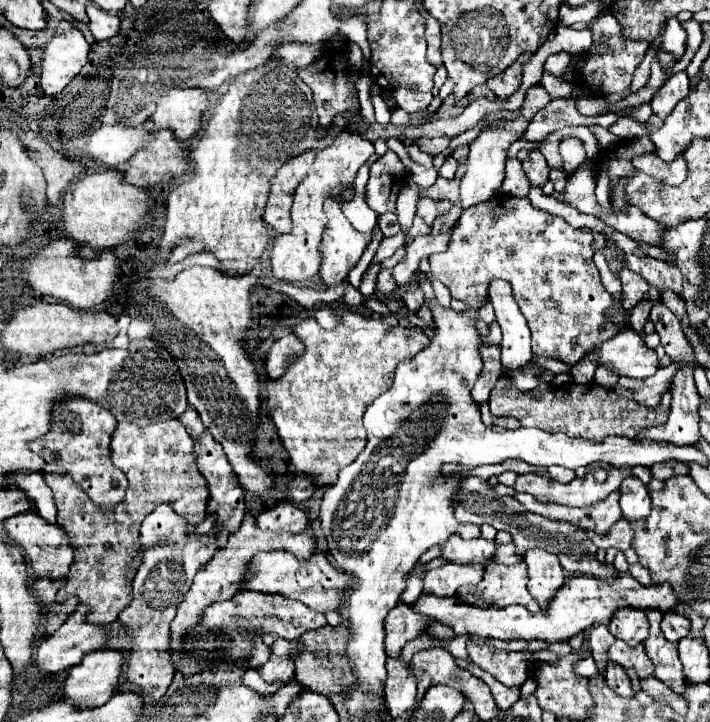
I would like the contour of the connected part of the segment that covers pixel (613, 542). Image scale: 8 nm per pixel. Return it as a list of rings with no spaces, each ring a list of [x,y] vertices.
[[[619,519],[619,521],[615,523],[613,531],[609,531],[607,535],[597,535],[597,533],[593,533],[593,531],[585,531],[585,529],[581,529],[581,531],[589,535],[591,543],[593,543],[597,549],[617,547],[619,551],[625,551],[625,549],[631,547],[633,537],[635,537],[635,533],[633,533],[629,521],[625,521],[625,519]]]

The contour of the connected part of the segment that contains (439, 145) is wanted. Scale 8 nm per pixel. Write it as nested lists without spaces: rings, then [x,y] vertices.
[[[417,139],[417,145],[421,147],[421,151],[429,153],[429,155],[437,155],[443,153],[449,147],[449,139]]]

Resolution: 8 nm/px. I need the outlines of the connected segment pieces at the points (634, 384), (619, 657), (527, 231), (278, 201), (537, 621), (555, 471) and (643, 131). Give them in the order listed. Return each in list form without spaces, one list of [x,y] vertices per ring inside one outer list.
[[[673,361],[669,367],[661,367],[653,377],[647,377],[647,379],[619,377],[613,391],[625,399],[633,399],[647,407],[657,407],[659,399],[663,397],[665,391],[669,391],[671,381],[681,367],[685,367],[685,363]]]
[[[615,641],[615,643],[609,647],[609,661],[615,661],[615,663],[619,663],[619,665],[623,665],[623,667],[633,667],[639,677],[649,677],[649,675],[653,675],[653,663],[651,663],[651,659],[645,655],[643,645],[629,647],[629,645],[623,643],[623,641]]]
[[[501,193],[461,213],[451,233],[447,251],[435,253],[429,257],[431,269],[429,273],[425,273],[425,279],[441,281],[451,291],[453,299],[461,299],[465,303],[479,305],[479,307],[487,301],[489,279],[499,277],[509,281],[513,285],[513,297],[531,329],[533,353],[555,357],[567,365],[575,365],[593,345],[625,331],[629,327],[629,317],[631,317],[631,311],[623,309],[623,315],[625,315],[623,323],[607,321],[605,311],[615,309],[617,299],[611,293],[607,293],[601,283],[599,269],[593,261],[591,245],[593,245],[593,233],[589,229],[573,229],[561,217],[535,209],[529,203],[529,199],[509,197]]]
[[[305,151],[289,161],[285,161],[275,177],[271,179],[271,191],[269,191],[269,201],[265,207],[265,223],[273,227],[277,233],[289,233],[291,231],[291,203],[293,203],[293,193],[297,185],[303,181],[307,175],[309,165],[315,159],[315,151]]]
[[[621,573],[617,579],[593,579],[593,577],[571,577],[551,599],[549,609],[539,611],[537,615],[527,611],[521,605],[509,605],[503,609],[495,607],[475,607],[467,603],[459,603],[455,597],[437,597],[423,593],[415,601],[415,611],[433,617],[435,621],[449,625],[457,635],[479,635],[479,637],[495,637],[501,641],[513,641],[513,639],[541,639],[541,641],[567,641],[573,635],[587,631],[593,625],[607,623],[613,617],[613,611],[621,607],[635,607],[635,609],[657,609],[657,611],[671,611],[673,607],[681,605],[681,601],[675,597],[669,583],[657,583],[657,585],[641,585],[631,573]]]
[[[557,465],[549,467],[547,473],[549,473],[551,479],[555,479],[555,481],[559,481],[559,483],[571,483],[571,481],[575,479],[575,471],[569,471],[569,469],[565,469],[565,467],[557,467]]]
[[[620,117],[618,121],[609,128],[609,131],[622,138],[637,138],[638,136],[649,134],[649,129],[645,123],[640,123],[625,117]]]

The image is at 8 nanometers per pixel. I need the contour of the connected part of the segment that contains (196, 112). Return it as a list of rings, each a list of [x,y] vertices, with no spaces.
[[[171,89],[159,99],[157,111],[149,119],[157,129],[167,127],[177,141],[183,141],[197,133],[207,103],[205,89]]]

